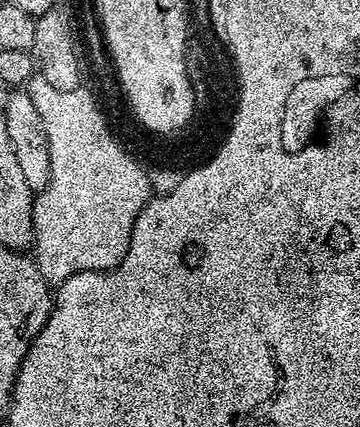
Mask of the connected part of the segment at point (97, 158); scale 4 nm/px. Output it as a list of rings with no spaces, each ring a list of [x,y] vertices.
[[[38,72],[26,83],[26,93],[30,100],[34,100],[34,108],[43,114],[48,125],[46,140],[50,140],[50,180],[47,188],[35,195],[32,204],[32,240],[36,263],[49,284],[59,284],[80,272],[113,270],[126,256],[132,229],[142,212],[140,205],[148,193],[144,176],[113,145],[88,94],[60,93],[49,86]]]

